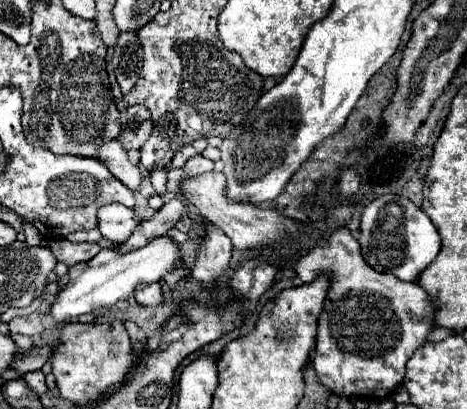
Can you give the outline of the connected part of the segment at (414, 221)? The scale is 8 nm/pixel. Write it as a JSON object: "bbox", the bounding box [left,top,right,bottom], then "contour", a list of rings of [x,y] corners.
{"bbox":[358,195,440,281],"contour":[[[382,195],[364,207],[358,243],[364,261],[372,269],[392,273],[400,281],[416,281],[418,273],[426,269],[440,251],[440,235],[430,217],[402,195]]]}

